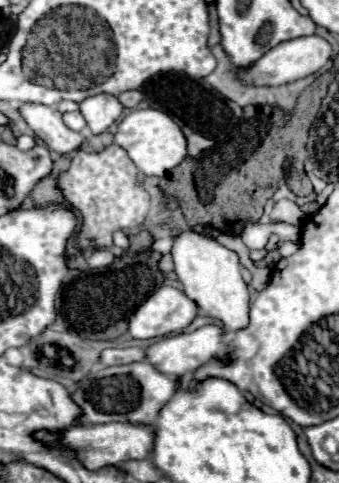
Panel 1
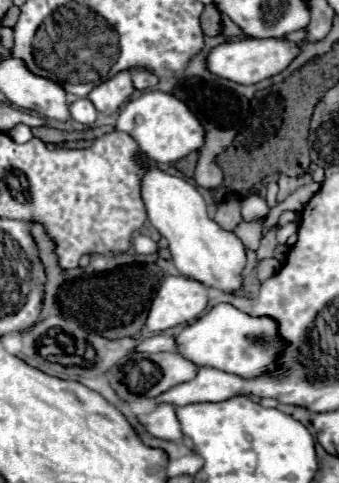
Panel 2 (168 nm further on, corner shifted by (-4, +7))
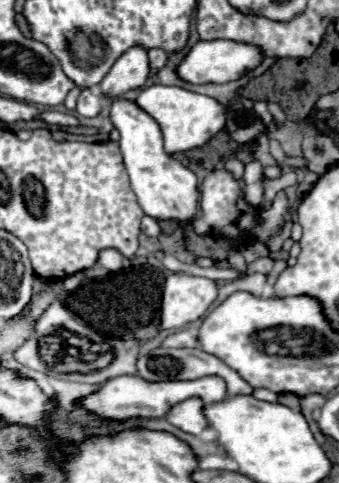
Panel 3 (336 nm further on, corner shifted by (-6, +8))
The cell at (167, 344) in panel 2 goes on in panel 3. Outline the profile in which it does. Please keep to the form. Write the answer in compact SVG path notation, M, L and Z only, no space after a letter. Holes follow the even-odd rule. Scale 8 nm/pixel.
M184 328L184 330L170 334L162 346L166 346L166 348L194 348L194 346L198 346L198 336L194 330Z

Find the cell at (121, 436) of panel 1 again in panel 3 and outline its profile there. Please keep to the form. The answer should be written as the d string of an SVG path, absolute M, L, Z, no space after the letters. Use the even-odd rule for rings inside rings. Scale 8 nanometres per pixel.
M188 398L170 410L166 420L184 432L200 434L208 426L208 420L202 410L204 410L204 402L200 398Z

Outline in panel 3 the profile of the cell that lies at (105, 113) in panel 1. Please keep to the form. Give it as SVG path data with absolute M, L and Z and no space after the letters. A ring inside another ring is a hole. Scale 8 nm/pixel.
M132 46L128 48L110 68L110 72L104 76L100 82L100 92L108 98L122 96L124 92L132 88L144 86L146 78L150 74L150 64L148 64L148 50L142 46Z

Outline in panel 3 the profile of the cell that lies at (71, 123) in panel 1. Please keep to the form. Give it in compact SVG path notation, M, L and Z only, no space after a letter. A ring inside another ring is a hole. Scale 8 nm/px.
M82 88L80 96L78 96L78 106L76 106L76 112L80 116L98 116L98 112L102 110L102 100L100 96L96 94L96 90L90 90L90 88Z

